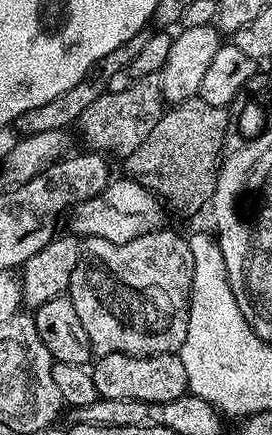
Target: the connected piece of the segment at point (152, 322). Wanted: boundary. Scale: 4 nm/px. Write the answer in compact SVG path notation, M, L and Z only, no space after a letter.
M162 227L155 233L148 233L142 237L131 239L127 243L111 243L102 237L87 237L80 242L81 253L76 254L75 271L71 271L71 279L67 295L71 303L75 303L75 312L83 322L83 331L87 331L87 339L91 343L97 357L112 353L126 353L132 357L154 357L160 353L177 353L182 343L187 339L187 323L189 322L189 294L193 292L193 260L191 247L184 236L172 233L168 227Z

